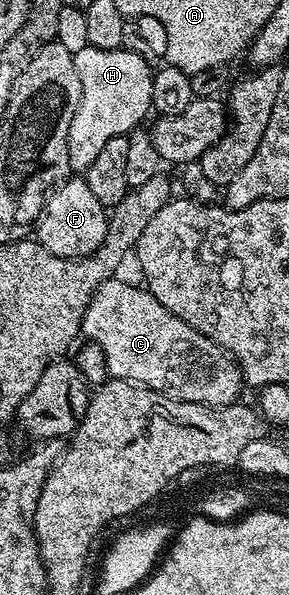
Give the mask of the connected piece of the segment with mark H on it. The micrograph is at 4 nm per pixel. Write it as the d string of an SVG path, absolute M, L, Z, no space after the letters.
M88 45L74 54L76 76L80 76L80 104L72 116L72 124L68 124L68 160L71 171L85 172L96 160L96 156L104 149L108 140L129 135L131 130L139 129L151 113L153 78L151 63L145 62L125 48L120 50L105 50Z

